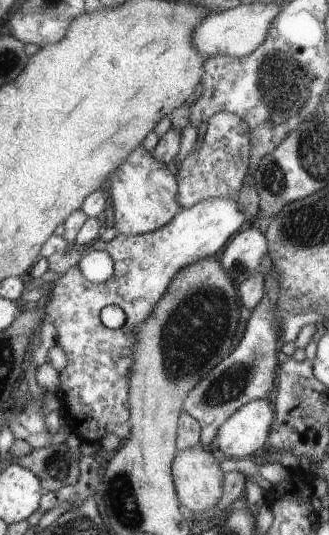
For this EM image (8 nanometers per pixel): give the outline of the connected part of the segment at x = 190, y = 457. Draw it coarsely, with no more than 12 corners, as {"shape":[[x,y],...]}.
{"shape":[[198,444],[176,452],[177,501],[192,514],[220,498],[222,459]]}

